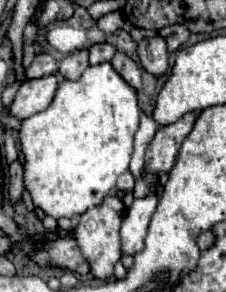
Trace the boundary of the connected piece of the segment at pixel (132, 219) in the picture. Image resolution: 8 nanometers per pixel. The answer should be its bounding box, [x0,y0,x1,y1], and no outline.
[121,192,157,256]

